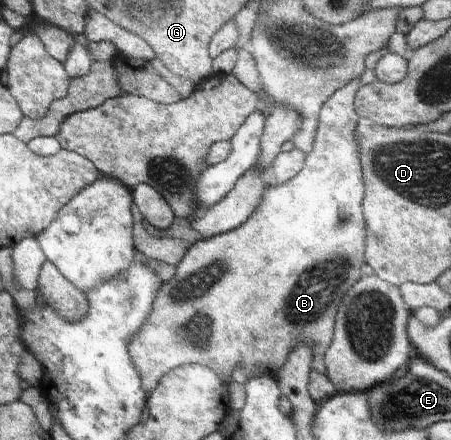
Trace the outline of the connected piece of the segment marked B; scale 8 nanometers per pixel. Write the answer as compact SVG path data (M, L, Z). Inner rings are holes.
M351 80L345 87L335 91L323 104L318 117L312 150L306 155L304 168L285 183L274 184L272 182L271 185L268 185L259 207L243 225L227 233L190 244L183 259L175 267L175 277L167 281L167 283L162 283L161 287L156 291L151 311L145 317L139 331L127 344L132 362L139 372L143 391L146 391L148 394L151 393L157 387L159 380L168 371L187 364L199 364L200 366L210 367L222 378L229 381L231 381L232 371L239 366L248 371L249 377L251 374L275 377L275 373L285 363L288 351L295 344L300 344L301 342L305 342L310 345L310 348L313 348L312 370L326 375L324 353L332 342L337 308L342 302L345 292L351 285L355 285L362 278L361 265L365 262L366 223L363 221L363 213L361 213L361 201L363 201L364 196L364 179L358 156L359 144L355 139L359 118L354 111L354 92L357 83L357 81Z

